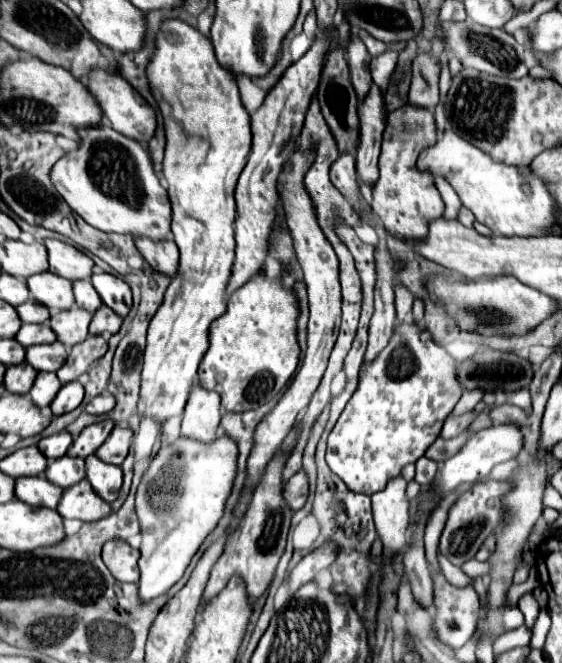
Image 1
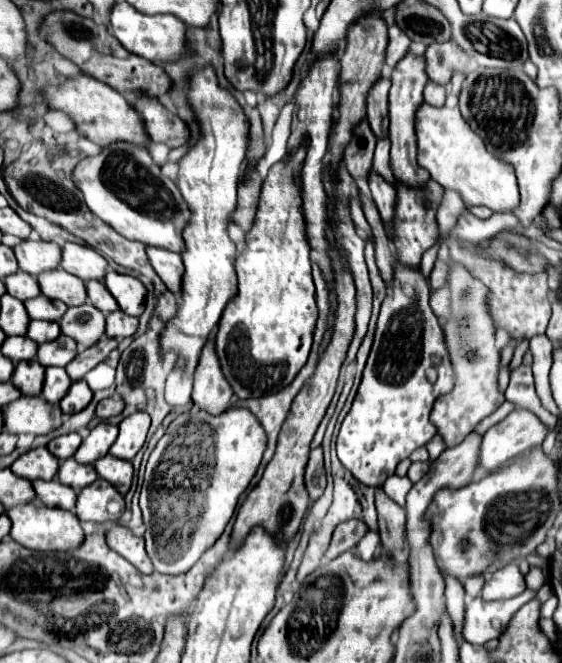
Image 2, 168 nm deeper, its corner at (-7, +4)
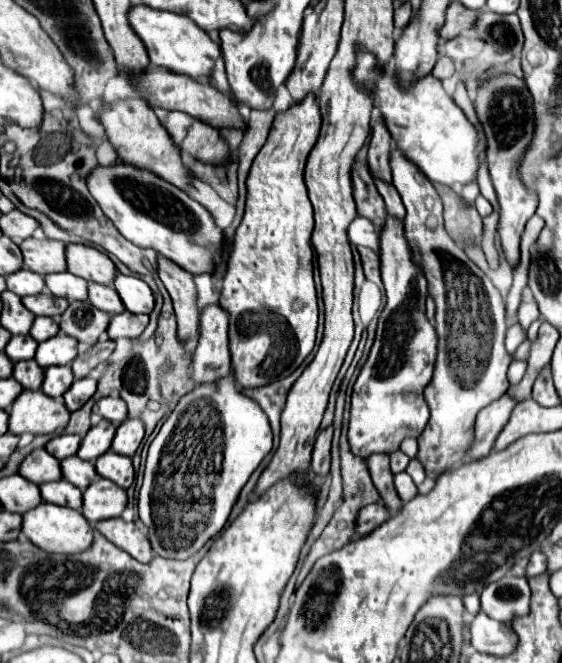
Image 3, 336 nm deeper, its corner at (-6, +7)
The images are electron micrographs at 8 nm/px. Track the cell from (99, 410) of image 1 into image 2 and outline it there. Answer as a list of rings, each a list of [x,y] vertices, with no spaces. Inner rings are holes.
[[[119,395],[101,399],[97,403],[97,417],[99,419],[109,419],[113,415],[119,415],[123,411],[123,407],[125,407],[125,403],[123,403],[123,399],[119,399]]]

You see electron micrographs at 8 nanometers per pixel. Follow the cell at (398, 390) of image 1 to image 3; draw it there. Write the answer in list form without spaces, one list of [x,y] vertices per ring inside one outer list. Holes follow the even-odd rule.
[[[388,216],[386,226],[380,236],[380,262],[382,262],[382,280],[386,288],[386,308],[378,318],[376,340],[370,350],[366,364],[360,370],[360,376],[354,384],[352,392],[352,408],[350,408],[350,428],[348,440],[350,448],[356,456],[364,460],[374,452],[392,454],[400,448],[400,442],[408,436],[420,436],[428,422],[428,406],[424,402],[424,386],[432,380],[434,360],[436,360],[436,332],[434,326],[426,318],[426,278],[420,274],[418,266],[410,260],[410,248],[404,238],[404,226],[400,220]]]

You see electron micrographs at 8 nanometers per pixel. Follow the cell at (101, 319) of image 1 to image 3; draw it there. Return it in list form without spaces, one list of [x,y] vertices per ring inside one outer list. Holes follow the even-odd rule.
[[[122,312],[122,314],[116,314],[110,320],[108,336],[112,340],[118,340],[118,338],[138,338],[144,332],[146,326],[148,326],[148,316],[146,314],[134,316],[132,312]]]

